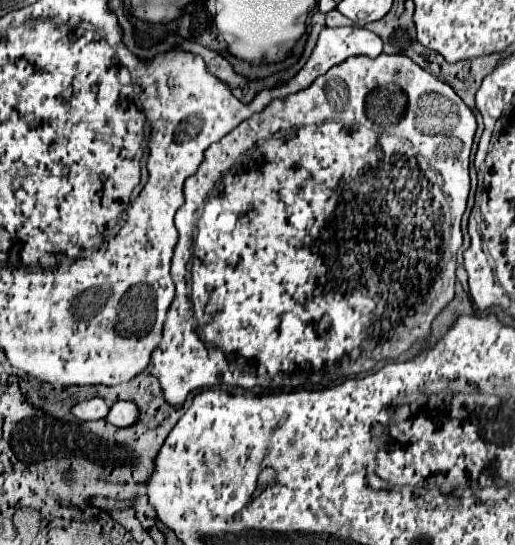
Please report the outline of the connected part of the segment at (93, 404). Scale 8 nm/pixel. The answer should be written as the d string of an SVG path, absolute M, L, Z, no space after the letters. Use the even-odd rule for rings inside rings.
M94 397L88 401L82 401L78 405L74 405L72 413L80 419L80 421L94 421L94 419L104 419L108 415L110 407L104 403L104 399Z

